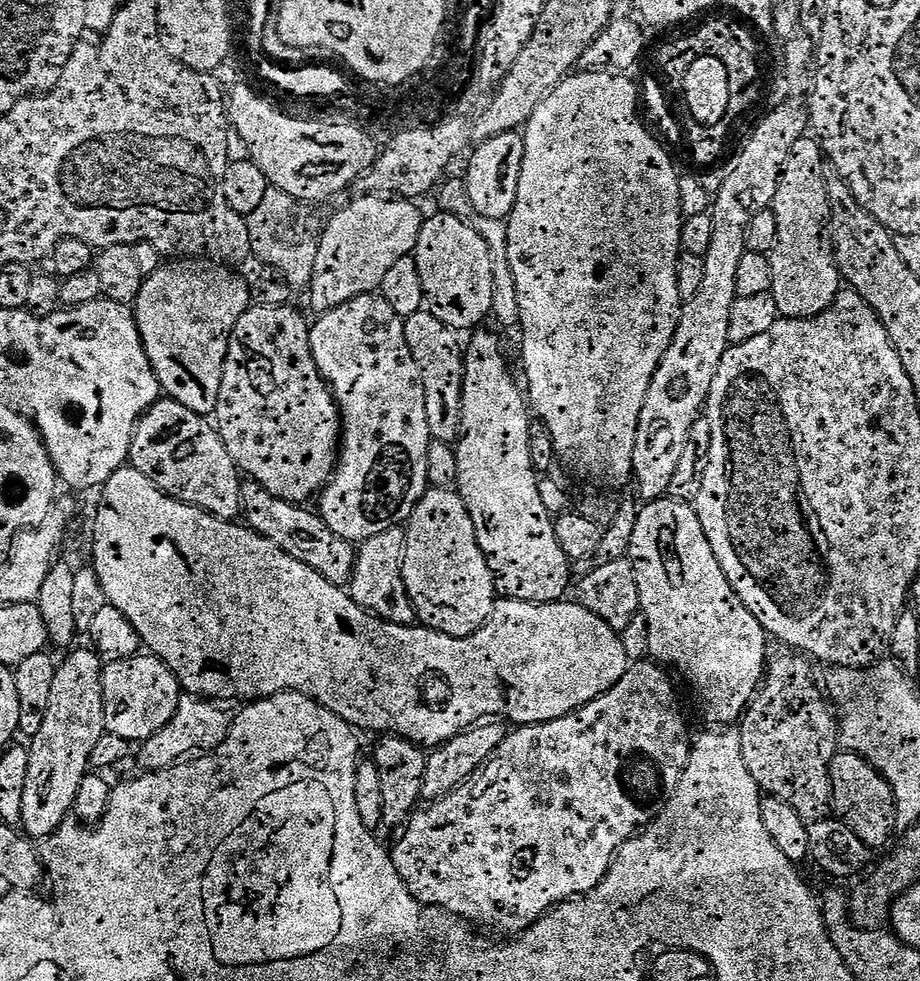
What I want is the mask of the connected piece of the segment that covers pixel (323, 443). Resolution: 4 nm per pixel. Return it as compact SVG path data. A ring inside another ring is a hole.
M257 306L249 307L242 318L238 318L238 326L234 326L232 340L228 344L228 357L224 367L224 377L222 378L222 390L220 391L220 407L218 409L218 427L221 436L232 449L233 456L236 457L241 469L248 472L253 481L260 487L266 489L270 494L278 498L288 500L291 504L303 505L308 499L315 497L333 479L336 465L338 463L338 453L342 448L342 413L337 403L332 389L329 387L324 375L320 373L316 365L314 354L312 353L311 331L309 321L304 321L304 316L300 312L295 312L292 306Z

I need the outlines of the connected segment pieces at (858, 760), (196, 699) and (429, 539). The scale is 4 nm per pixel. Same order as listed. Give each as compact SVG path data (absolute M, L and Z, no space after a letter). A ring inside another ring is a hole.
M840 750L833 758L832 784L835 803L844 815L843 823L852 828L873 850L880 847L892 836L898 825L898 803L887 778L864 756L857 752Z
M188 694L180 701L180 709L174 714L174 718L170 718L170 722L166 726L162 726L162 730L158 730L158 734L154 734L149 740L143 741L138 748L138 761L140 760L141 769L150 772L159 772L162 768L173 768L174 765L187 761L193 754L212 754L217 748L224 745L224 741L228 739L228 733L232 731L234 723L233 717L227 716L223 712L221 705L217 701L207 698L201 698L195 694Z
M436 486L429 490L420 499L412 519L406 525L408 549L404 553L404 581L412 603L427 627L451 636L473 636L493 619L497 611L498 581L480 545L480 533L476 531L476 523L468 504L459 491L452 489L451 492L444 487L448 486Z

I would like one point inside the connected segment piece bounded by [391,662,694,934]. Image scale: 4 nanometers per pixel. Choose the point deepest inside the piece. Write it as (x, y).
(562, 798)

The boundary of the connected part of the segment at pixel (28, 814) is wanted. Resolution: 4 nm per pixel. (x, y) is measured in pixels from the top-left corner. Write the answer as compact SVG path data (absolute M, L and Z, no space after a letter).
M79 648L63 657L58 678L54 678L52 705L38 725L40 737L36 745L30 748L32 793L24 808L22 828L32 838L55 837L73 815L79 788L90 772L94 748L106 733L105 661L99 651Z

